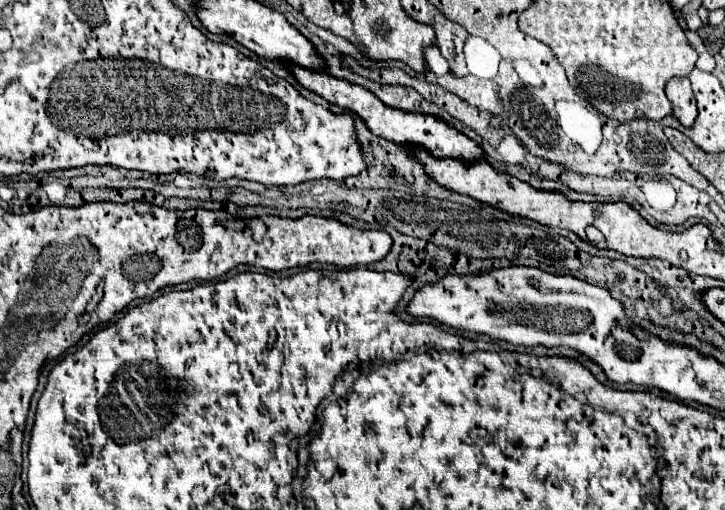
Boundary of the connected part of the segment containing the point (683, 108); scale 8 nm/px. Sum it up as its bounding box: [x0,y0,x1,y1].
[665,78,697,126]

